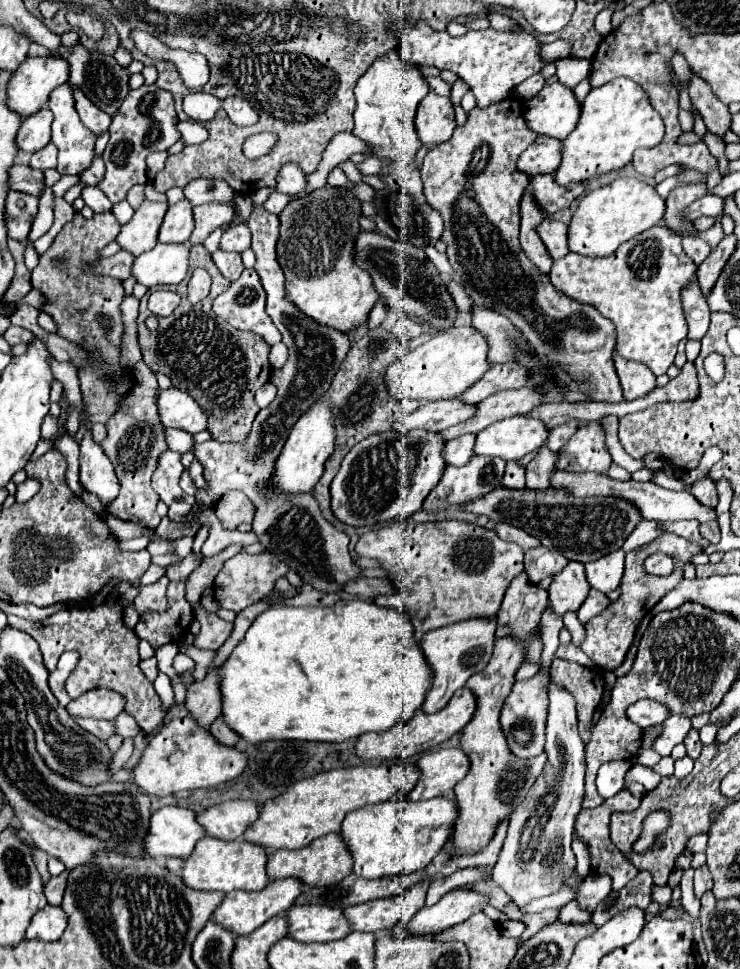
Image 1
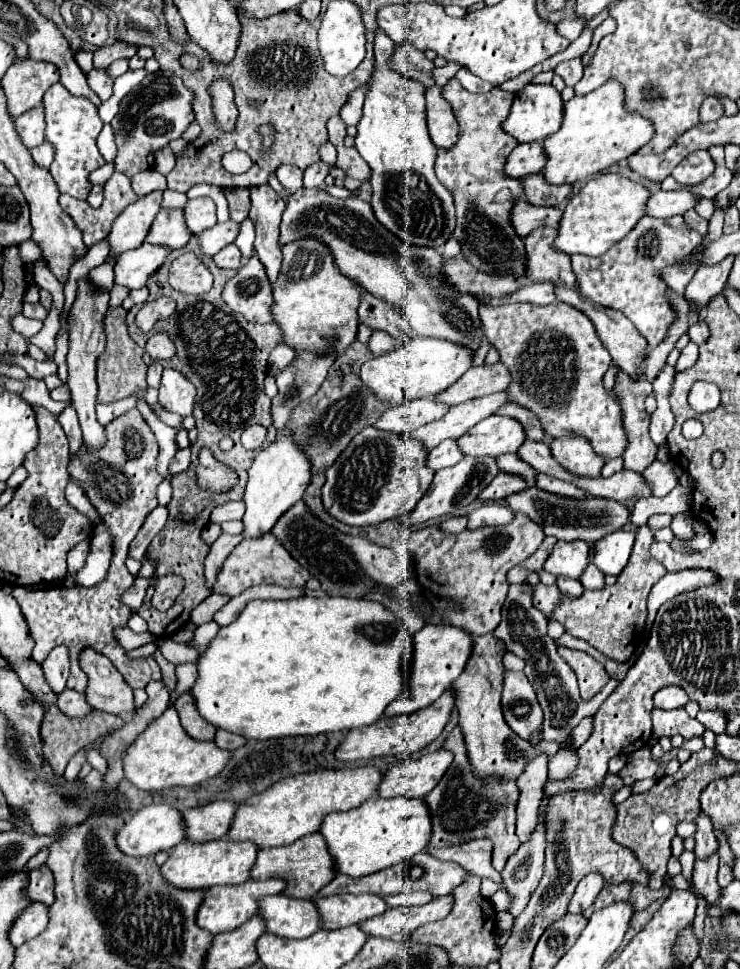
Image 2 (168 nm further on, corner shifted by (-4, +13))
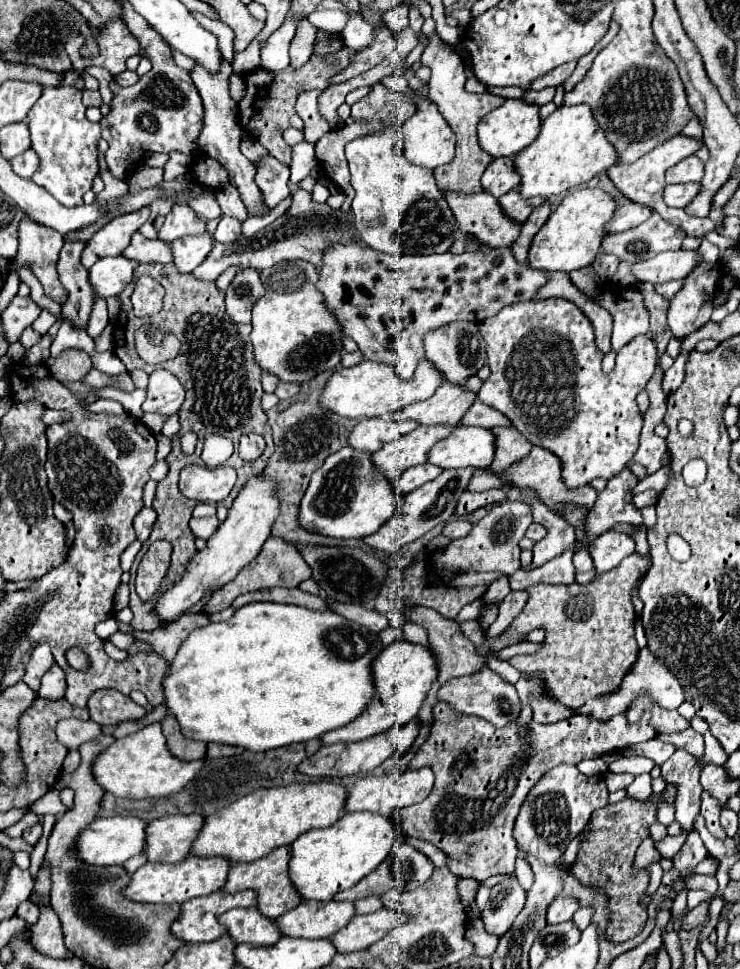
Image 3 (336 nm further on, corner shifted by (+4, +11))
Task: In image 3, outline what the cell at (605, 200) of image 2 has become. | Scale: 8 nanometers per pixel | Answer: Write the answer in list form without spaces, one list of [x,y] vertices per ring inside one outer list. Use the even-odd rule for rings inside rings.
[[[576,189],[568,193],[550,215],[546,225],[534,235],[528,251],[530,267],[540,271],[564,273],[588,267],[600,249],[600,241],[604,239],[604,225],[612,219],[614,211],[616,203],[608,193],[600,189]]]

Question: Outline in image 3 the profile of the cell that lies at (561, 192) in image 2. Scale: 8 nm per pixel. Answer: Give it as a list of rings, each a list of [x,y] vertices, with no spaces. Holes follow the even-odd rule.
[[[516,189],[498,199],[498,205],[504,209],[504,215],[516,223],[524,223],[528,219],[528,215],[532,213],[532,209],[538,207],[540,203],[544,203],[544,199],[540,199],[540,197],[536,197],[532,201],[522,201],[522,197],[520,197],[520,193],[516,193]]]

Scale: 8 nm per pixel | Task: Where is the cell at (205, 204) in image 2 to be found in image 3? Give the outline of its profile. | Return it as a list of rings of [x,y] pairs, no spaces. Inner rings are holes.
[[[174,205],[166,215],[162,229],[158,231],[158,239],[162,239],[164,243],[172,243],[184,235],[202,235],[204,231],[204,221],[200,221],[188,205]]]

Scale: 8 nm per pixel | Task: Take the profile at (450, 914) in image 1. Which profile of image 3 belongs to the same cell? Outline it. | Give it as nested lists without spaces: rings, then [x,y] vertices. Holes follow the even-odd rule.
[[[378,909],[378,911],[368,913],[368,915],[354,915],[346,927],[342,927],[336,935],[332,935],[332,945],[336,947],[338,953],[364,951],[364,949],[368,949],[372,943],[376,943],[380,937],[384,937],[384,935],[392,929],[392,925],[398,925],[400,921],[404,921],[404,919],[396,917],[396,913],[392,913],[392,911],[388,911],[388,909]]]

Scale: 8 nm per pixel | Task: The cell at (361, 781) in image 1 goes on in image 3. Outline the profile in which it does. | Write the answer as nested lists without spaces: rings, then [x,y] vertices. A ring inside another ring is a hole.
[[[292,783],[288,787],[258,789],[204,819],[190,847],[192,857],[226,857],[232,863],[256,861],[276,847],[290,845],[310,829],[322,829],[344,815],[346,789],[336,783]]]

